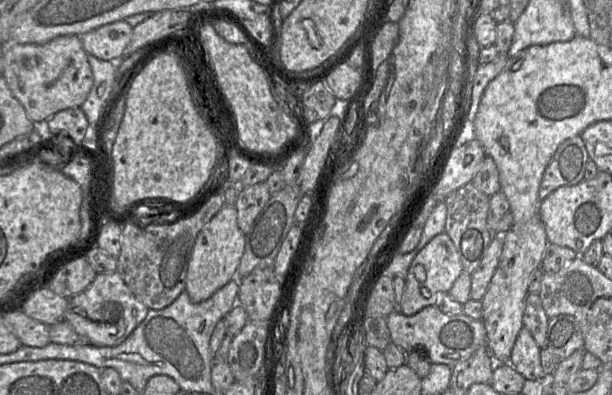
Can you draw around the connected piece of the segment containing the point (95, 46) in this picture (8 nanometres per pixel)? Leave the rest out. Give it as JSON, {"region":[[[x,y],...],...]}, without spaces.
{"region":[[[125,20],[103,25],[80,36],[85,51],[104,61],[117,62],[131,40],[133,27]]]}

